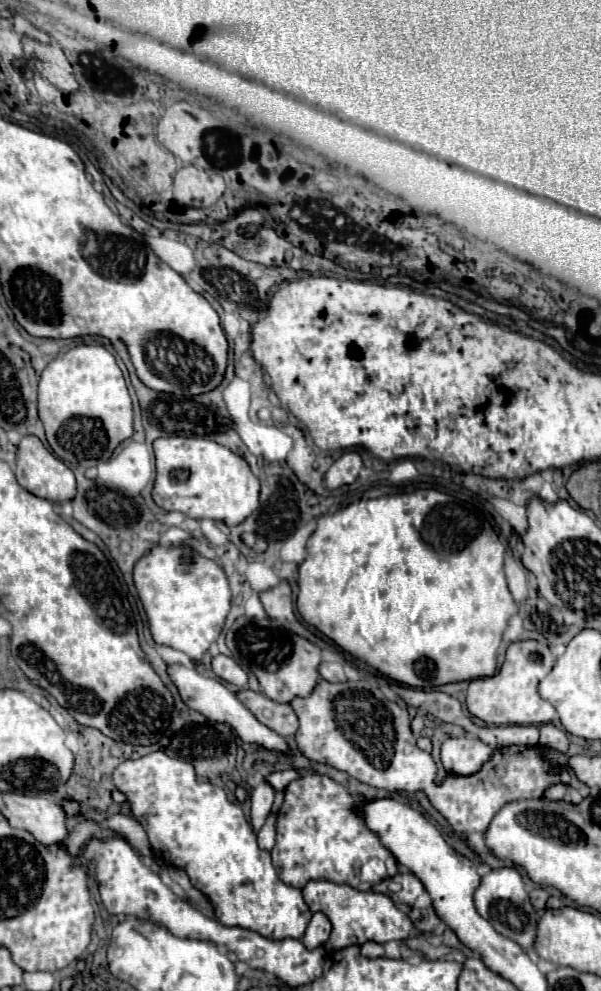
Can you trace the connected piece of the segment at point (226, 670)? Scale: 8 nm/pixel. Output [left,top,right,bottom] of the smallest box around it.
[211,655,247,689]

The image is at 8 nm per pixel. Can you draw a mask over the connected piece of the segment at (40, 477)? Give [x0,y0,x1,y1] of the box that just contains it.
[15,435,77,501]

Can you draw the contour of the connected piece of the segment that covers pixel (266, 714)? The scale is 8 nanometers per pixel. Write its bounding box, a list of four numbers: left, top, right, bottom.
[237,691,299,735]

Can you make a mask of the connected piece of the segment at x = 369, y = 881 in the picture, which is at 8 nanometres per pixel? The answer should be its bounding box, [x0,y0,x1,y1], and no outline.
[271,773,399,889]

